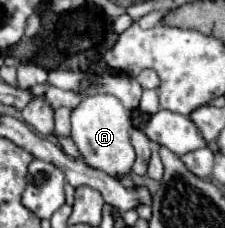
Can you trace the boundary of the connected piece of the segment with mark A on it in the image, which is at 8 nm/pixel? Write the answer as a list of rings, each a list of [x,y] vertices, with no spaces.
[[[96,93],[82,99],[80,107],[72,111],[72,139],[84,155],[84,163],[94,169],[102,169],[112,177],[126,175],[134,163],[134,147],[130,143],[130,111],[108,93]]]

